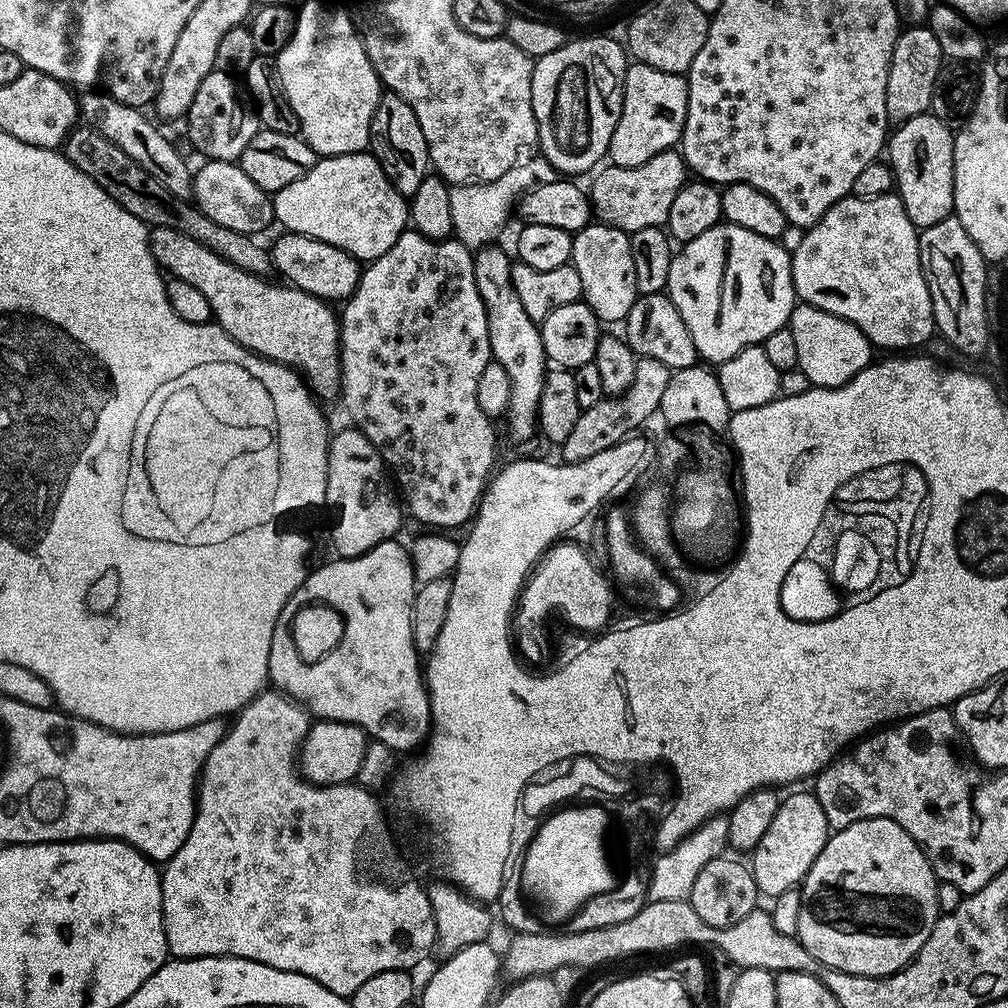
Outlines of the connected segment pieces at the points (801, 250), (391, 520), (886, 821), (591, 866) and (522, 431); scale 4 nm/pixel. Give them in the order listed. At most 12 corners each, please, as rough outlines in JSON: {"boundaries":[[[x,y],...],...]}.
{"boundaries":[[[895,191],[847,195],[803,233],[797,297],[869,345],[936,328]],[[359,428],[328,441],[332,544],[360,556],[400,528],[397,489]],[[890,818],[833,831],[799,885],[820,964],[889,976],[941,915]],[[559,809],[522,864],[548,919],[612,883],[604,810]],[[473,255],[493,361],[518,439],[538,432],[546,357],[512,285],[513,257]]]}

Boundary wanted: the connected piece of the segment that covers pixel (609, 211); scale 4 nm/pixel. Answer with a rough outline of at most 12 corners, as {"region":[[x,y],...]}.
{"region":[[676,150],[591,177],[599,223],[667,225],[690,176]]}

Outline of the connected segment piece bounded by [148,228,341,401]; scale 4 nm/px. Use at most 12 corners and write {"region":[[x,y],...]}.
{"region":[[178,230],[148,245],[244,348],[340,391],[329,301],[255,276]]}

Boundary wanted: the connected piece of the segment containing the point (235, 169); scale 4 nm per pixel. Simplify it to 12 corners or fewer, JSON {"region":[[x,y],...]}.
{"region":[[230,160],[203,161],[191,199],[226,230],[257,234],[272,196]]}

